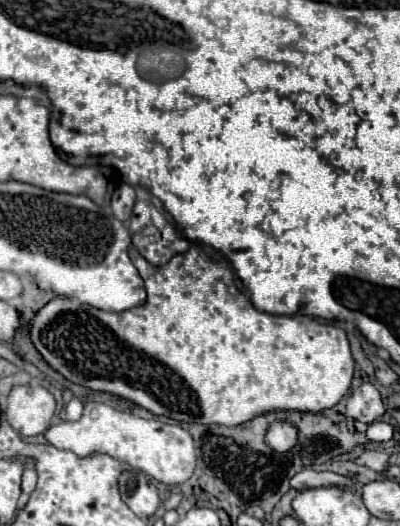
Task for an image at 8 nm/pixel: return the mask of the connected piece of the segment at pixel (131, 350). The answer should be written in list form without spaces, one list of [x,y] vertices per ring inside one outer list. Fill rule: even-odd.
[[[195,243],[187,253],[171,257],[163,267],[147,263],[133,245],[129,247],[129,257],[145,281],[147,301],[143,305],[109,313],[75,299],[53,297],[35,313],[29,325],[31,343],[43,361],[67,381],[91,391],[111,393],[181,423],[225,427],[243,425],[267,411],[321,413],[337,405],[349,391],[353,357],[343,329],[319,325],[303,315],[279,317],[257,311],[235,287],[235,275],[229,265],[225,261],[213,263]]]

